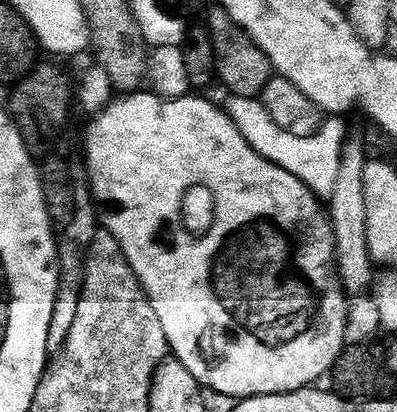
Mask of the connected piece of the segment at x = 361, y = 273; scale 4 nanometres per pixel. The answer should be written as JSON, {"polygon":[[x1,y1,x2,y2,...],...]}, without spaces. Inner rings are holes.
{"polygon":[[346,138,341,144,339,177,335,177,333,194,327,199,327,214,333,222,333,232,337,241,337,268,346,292,370,290,374,282,375,260,367,245,367,201,363,189,363,169,367,162,365,143,361,139],[329,203,329,207,328,207]]}

